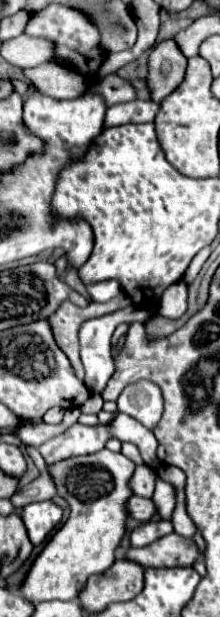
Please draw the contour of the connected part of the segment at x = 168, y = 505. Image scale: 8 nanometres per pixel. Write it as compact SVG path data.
M157 479L153 501L157 503L157 511L163 519L171 519L171 513L175 509L175 487L163 479Z

